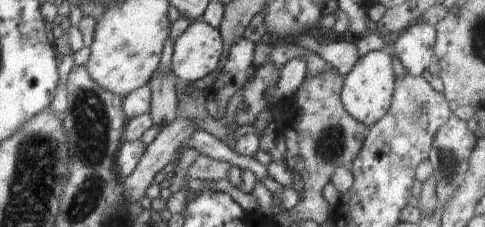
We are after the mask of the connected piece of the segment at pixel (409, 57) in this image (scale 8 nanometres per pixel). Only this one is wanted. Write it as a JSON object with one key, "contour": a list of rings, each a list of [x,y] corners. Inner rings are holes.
{"contour":[[[421,19],[399,36],[393,44],[392,53],[401,60],[407,74],[416,78],[429,67],[435,42],[435,27]]]}

